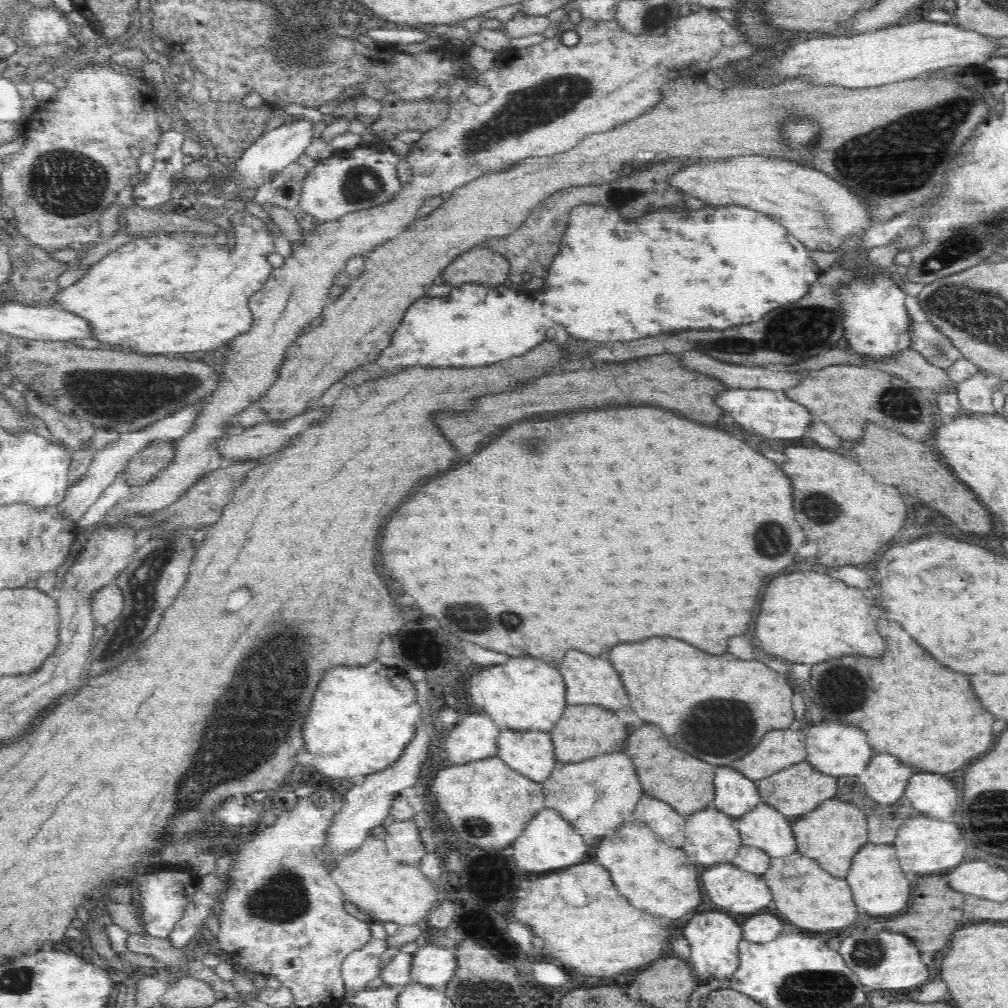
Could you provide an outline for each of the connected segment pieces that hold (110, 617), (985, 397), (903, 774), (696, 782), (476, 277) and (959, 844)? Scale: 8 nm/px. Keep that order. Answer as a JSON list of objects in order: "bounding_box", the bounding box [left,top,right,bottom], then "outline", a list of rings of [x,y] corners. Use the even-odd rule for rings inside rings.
[{"bounding_box":[92,582,124,625],"outline":[[[112,582],[104,588],[100,588],[92,596],[92,616],[95,624],[107,625],[119,618],[124,610],[124,595],[120,587]]]},{"bounding_box":[957,372,993,414],"outline":[[[980,372],[970,378],[957,383],[957,396],[962,409],[976,414],[993,414],[991,377]]]},{"bounding_box":[859,754,912,804],"outline":[[[876,754],[859,776],[868,797],[880,804],[894,804],[905,794],[912,768],[892,754]]]},{"bounding_box":[626,724,716,816],"outline":[[[646,724],[644,728],[636,730],[626,742],[626,754],[632,758],[640,784],[648,796],[668,802],[682,816],[710,808],[715,796],[716,768],[676,750],[668,740],[664,740],[664,734],[658,726]]]},{"bounding_box":[440,246,510,288],"outline":[[[476,246],[460,255],[441,272],[440,282],[458,288],[462,284],[482,284],[488,288],[502,286],[509,276],[510,263],[489,248]]]},{"bounding_box":[894,816,966,874],"outline":[[[916,816],[903,822],[897,830],[894,839],[894,848],[898,852],[898,860],[904,872],[916,872],[916,874],[932,874],[938,870],[954,868],[960,862],[964,862],[966,854],[966,842],[952,822],[942,822],[930,816]]]}]

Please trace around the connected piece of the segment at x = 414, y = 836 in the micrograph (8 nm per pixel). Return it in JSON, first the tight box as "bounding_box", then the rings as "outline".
{"bounding_box":[385,819,426,864],"outline":[[[413,819],[394,821],[385,830],[388,854],[394,860],[404,864],[418,864],[424,858],[426,845],[420,839],[420,831]]]}

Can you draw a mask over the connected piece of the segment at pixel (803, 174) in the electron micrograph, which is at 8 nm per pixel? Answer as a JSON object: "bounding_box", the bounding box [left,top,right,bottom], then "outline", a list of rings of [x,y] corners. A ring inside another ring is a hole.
{"bounding_box":[668,156,873,252],"outline":[[[774,156],[730,157],[729,161],[726,162],[722,162],[721,159],[688,158],[686,166],[674,172],[668,178],[668,182],[677,189],[684,191],[685,194],[690,194],[691,197],[712,206],[746,206],[766,214],[778,221],[790,232],[790,235],[798,238],[807,249],[834,252],[852,236],[861,239],[866,228],[873,225],[870,221],[868,205],[858,196],[854,196],[852,190],[846,190],[842,184],[838,184],[836,180],[832,180],[822,171],[810,169],[804,165]]]}

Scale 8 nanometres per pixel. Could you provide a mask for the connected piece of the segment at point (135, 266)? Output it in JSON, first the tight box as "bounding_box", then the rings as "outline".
{"bounding_box":[49,209,275,358],"outline":[[[246,209],[238,211],[230,218],[233,229],[235,229],[235,244],[234,250],[228,248],[218,248],[214,242],[210,242],[208,237],[196,236],[192,232],[158,232],[152,234],[148,238],[138,238],[134,242],[128,242],[120,248],[113,250],[107,254],[100,262],[94,264],[88,269],[88,272],[78,279],[74,284],[60,289],[58,294],[54,295],[49,304],[54,304],[56,307],[72,312],[81,316],[84,320],[90,323],[92,332],[91,337],[102,344],[110,344],[110,346],[120,346],[124,350],[135,350],[143,355],[163,354],[176,358],[174,354],[182,354],[182,352],[204,352],[213,351],[222,348],[228,344],[235,336],[246,332],[252,326],[253,316],[249,307],[249,298],[259,291],[266,279],[272,272],[272,265],[268,263],[266,257],[275,252],[273,236],[267,229],[267,223],[254,214],[250,214]]]}

